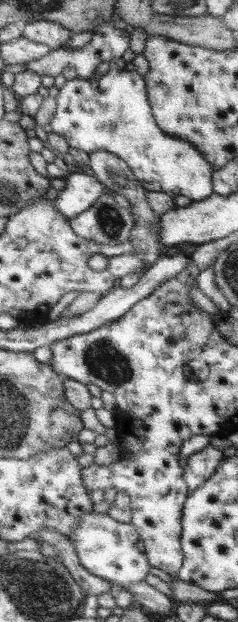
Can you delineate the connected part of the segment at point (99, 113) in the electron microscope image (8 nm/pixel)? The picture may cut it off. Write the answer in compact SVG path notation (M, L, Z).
M123 69L123 73L115 77L115 91L113 89L99 91L93 87L93 81L87 78L71 79L71 81L66 81L60 89L57 101L57 109L50 121L50 126L54 133L66 140L69 147L81 149L88 154L95 151L109 151L117 155L131 168L135 179L157 193L167 193L173 198L182 195L191 201L205 200L214 193L212 187L214 168L205 161L205 157L191 143L174 138L157 127L147 100L143 76L139 76L135 71Z

